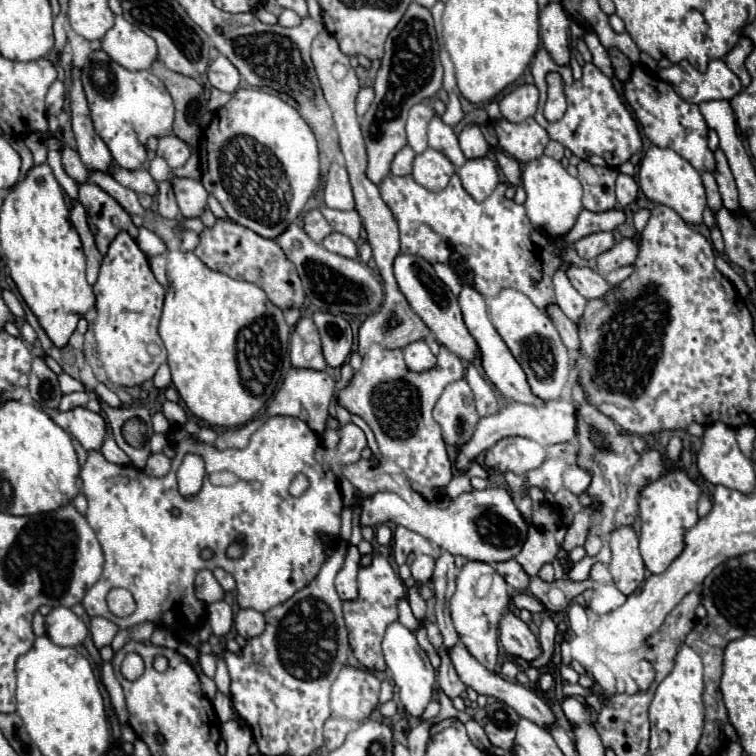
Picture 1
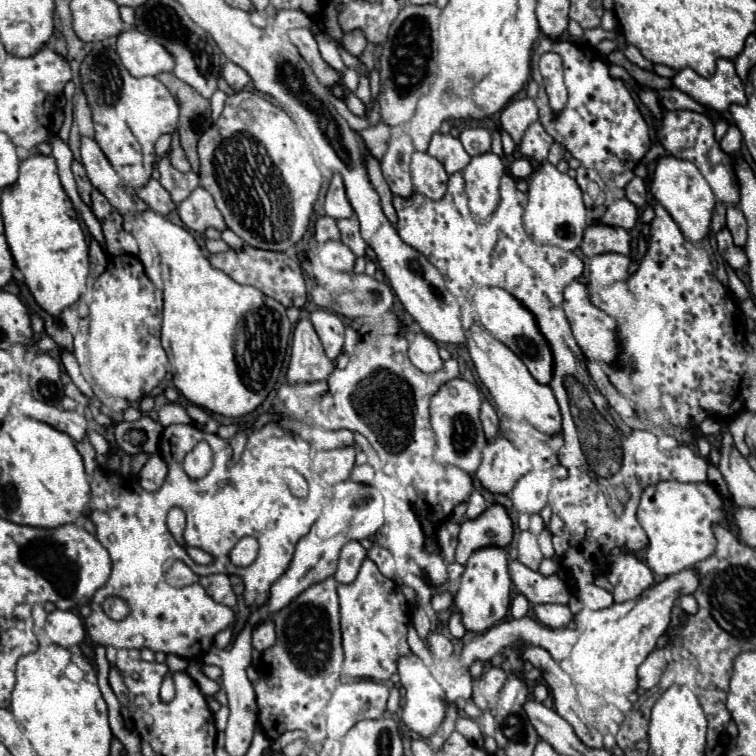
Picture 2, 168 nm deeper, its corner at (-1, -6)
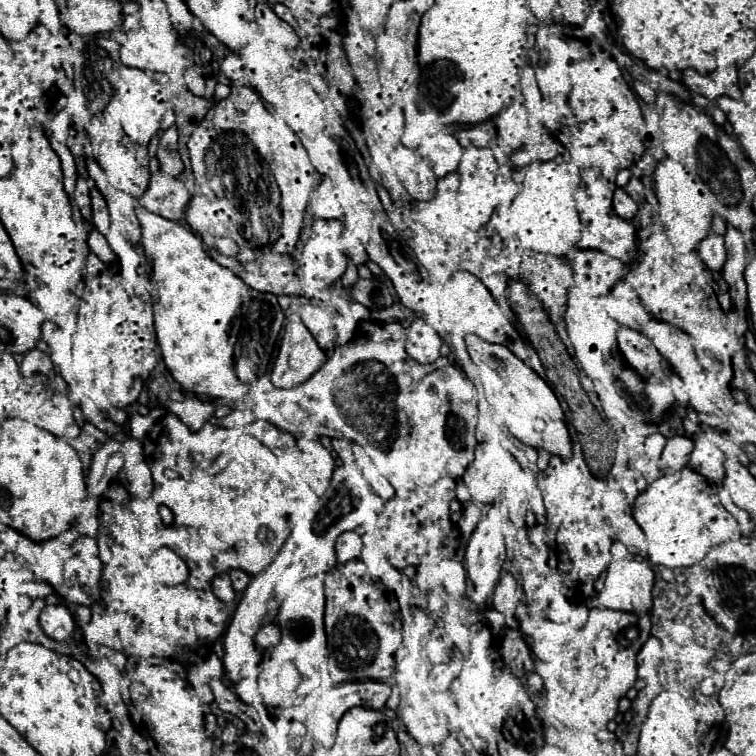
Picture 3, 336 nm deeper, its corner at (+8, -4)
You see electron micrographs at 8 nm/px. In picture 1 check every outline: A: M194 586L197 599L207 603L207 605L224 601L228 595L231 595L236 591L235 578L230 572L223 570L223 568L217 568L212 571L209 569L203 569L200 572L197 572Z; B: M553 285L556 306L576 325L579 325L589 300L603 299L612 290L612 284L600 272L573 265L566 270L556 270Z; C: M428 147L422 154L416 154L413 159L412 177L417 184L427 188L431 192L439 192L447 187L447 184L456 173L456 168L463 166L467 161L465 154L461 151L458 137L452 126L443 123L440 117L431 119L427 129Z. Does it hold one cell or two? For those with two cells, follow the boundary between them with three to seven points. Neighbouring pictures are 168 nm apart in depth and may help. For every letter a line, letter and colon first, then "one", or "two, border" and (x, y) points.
A: two, border (212, 571), (214, 578), (227, 595)
B: two, border (566, 270), (565, 273), (570, 284), (587, 301)
C: two, border (428, 147), (438, 149), (455, 169)

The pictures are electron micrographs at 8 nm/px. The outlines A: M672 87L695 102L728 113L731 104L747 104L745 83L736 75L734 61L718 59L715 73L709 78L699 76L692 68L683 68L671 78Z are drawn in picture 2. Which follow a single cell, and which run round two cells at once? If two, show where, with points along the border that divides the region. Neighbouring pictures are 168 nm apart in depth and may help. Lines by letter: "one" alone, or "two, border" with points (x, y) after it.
A: one

